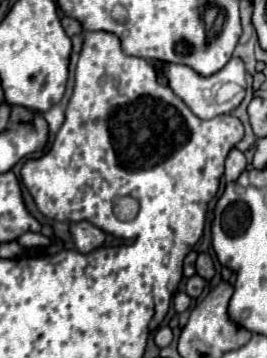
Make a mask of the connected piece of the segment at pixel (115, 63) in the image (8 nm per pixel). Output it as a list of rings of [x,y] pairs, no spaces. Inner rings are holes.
[[[93,31],[93,33],[85,33],[85,39],[83,39],[83,49],[79,53],[79,61],[77,61],[77,69],[75,69],[75,87],[73,87],[73,95],[69,99],[69,105],[67,105],[67,113],[65,113],[65,123],[61,125],[59,133],[55,135],[51,147],[47,153],[39,155],[39,157],[31,157],[23,163],[23,169],[21,169],[21,181],[23,185],[27,187],[27,191],[31,193],[31,197],[35,199],[35,205],[37,209],[50,219],[57,219],[57,221],[79,222],[89,221],[93,225],[97,225],[99,229],[103,229],[105,233],[111,233],[115,237],[121,237],[121,239],[141,239],[143,243],[139,243],[139,249],[145,253],[145,259],[147,259],[147,271],[149,271],[149,277],[151,277],[151,287],[153,287],[154,295],[153,299],[153,318],[149,324],[149,330],[154,331],[158,329],[160,323],[165,318],[165,313],[168,312],[172,302],[174,293],[176,292],[177,285],[183,277],[181,273],[181,265],[183,265],[183,259],[185,255],[193,249],[193,245],[201,239],[203,235],[203,229],[205,229],[205,219],[207,219],[207,203],[211,201],[211,197],[217,193],[217,187],[219,187],[219,181],[221,181],[221,175],[223,175],[223,161],[227,157],[227,153],[241,141],[243,137],[243,125],[241,121],[235,117],[235,115],[217,115],[213,119],[199,119],[173,91],[167,83],[163,83],[155,71],[153,65],[149,65],[145,59],[141,57],[131,57],[127,55],[121,45],[119,45],[119,39],[111,33],[105,33],[105,31]],[[121,195],[133,195],[139,199],[141,203],[141,209],[139,209],[139,215],[133,219],[133,221],[119,221],[115,215],[113,215],[113,199],[115,197],[121,197]],[[157,239],[163,239],[167,241],[165,245],[167,247],[161,247],[161,243]]]

